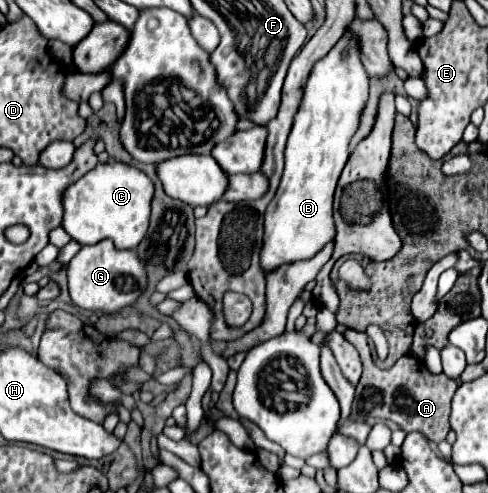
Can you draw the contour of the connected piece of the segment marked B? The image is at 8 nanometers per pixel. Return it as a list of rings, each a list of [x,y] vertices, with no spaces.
[[[346,32],[336,46],[314,64],[308,76],[286,144],[282,182],[264,216],[264,246],[260,254],[264,272],[314,256],[336,234],[332,220],[334,188],[348,160],[350,140],[360,128],[360,116],[366,108],[370,88],[370,78],[366,68],[362,68],[360,54],[358,40]]]

